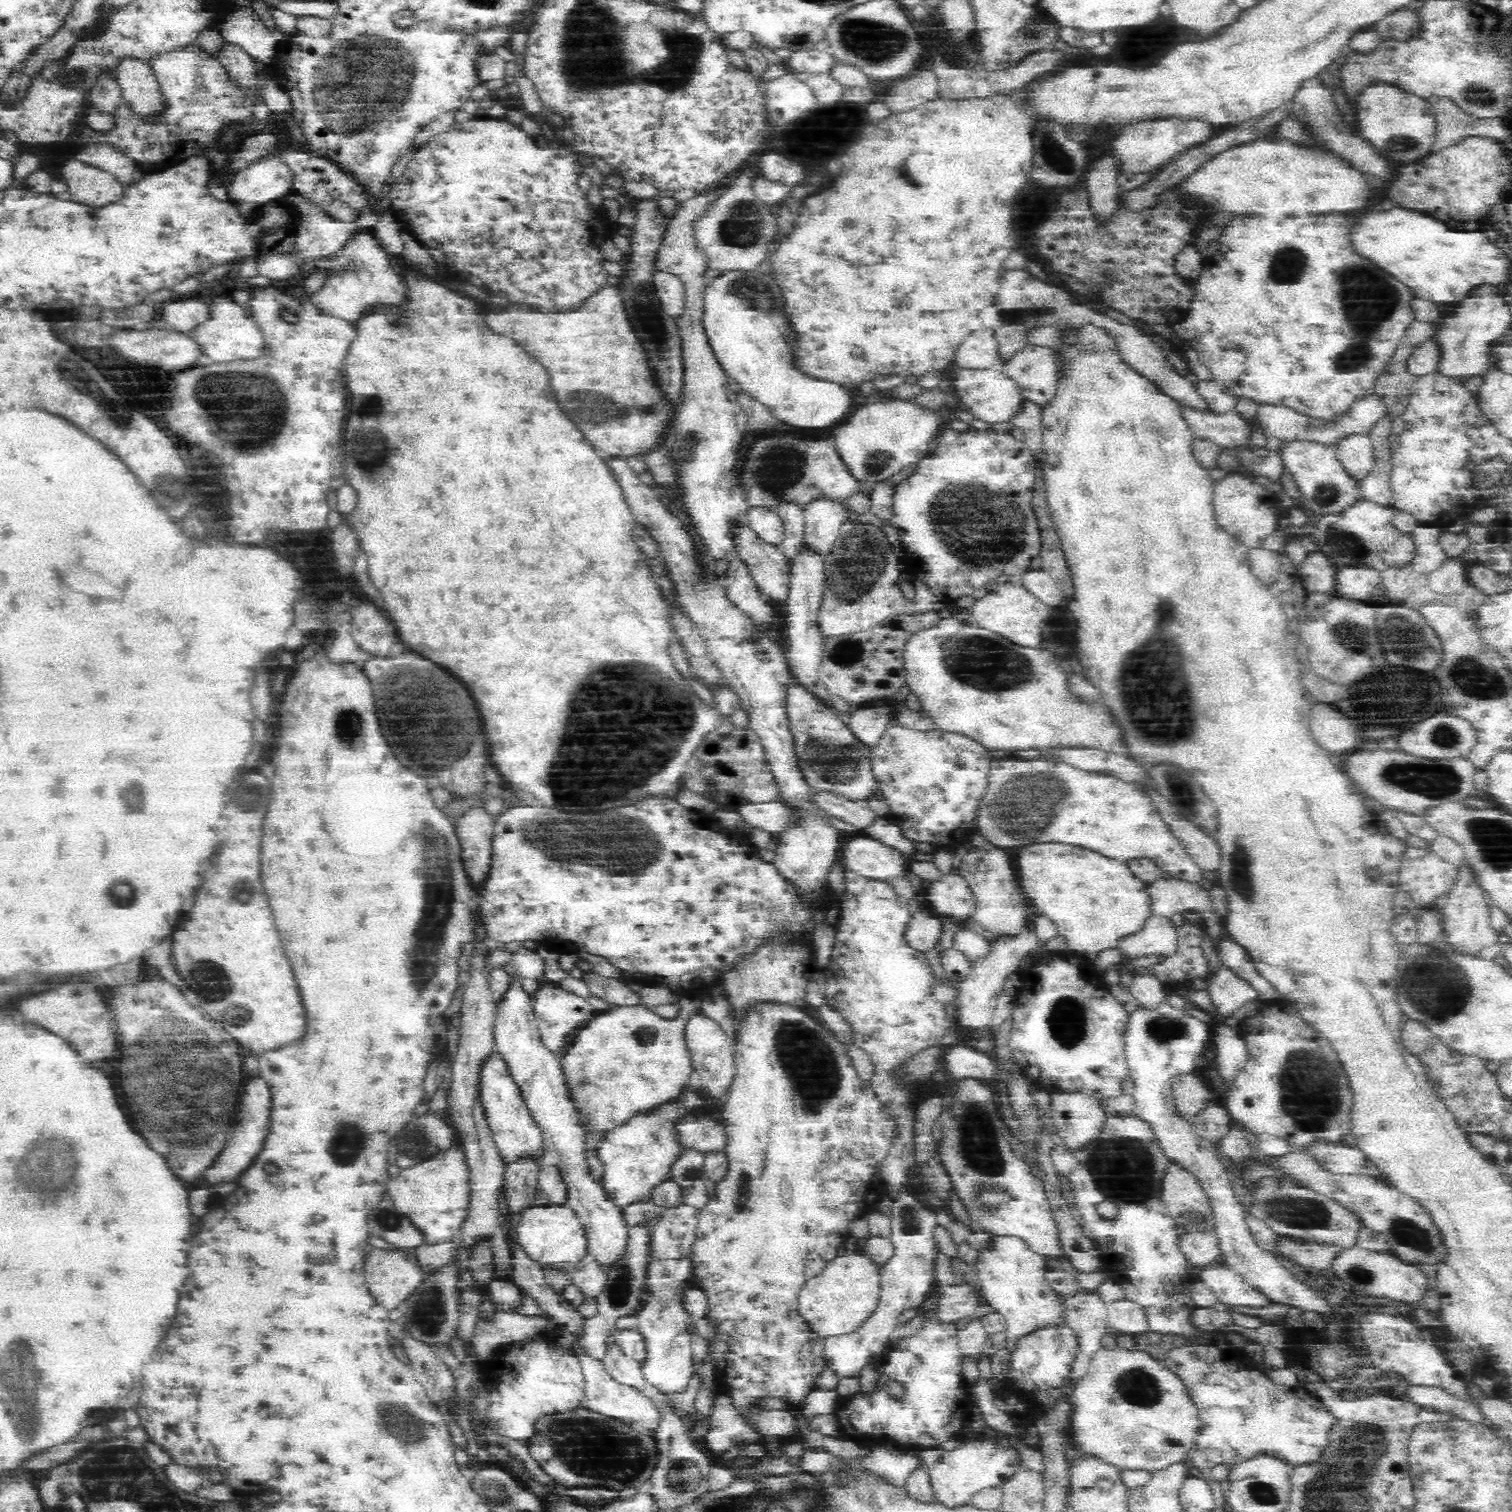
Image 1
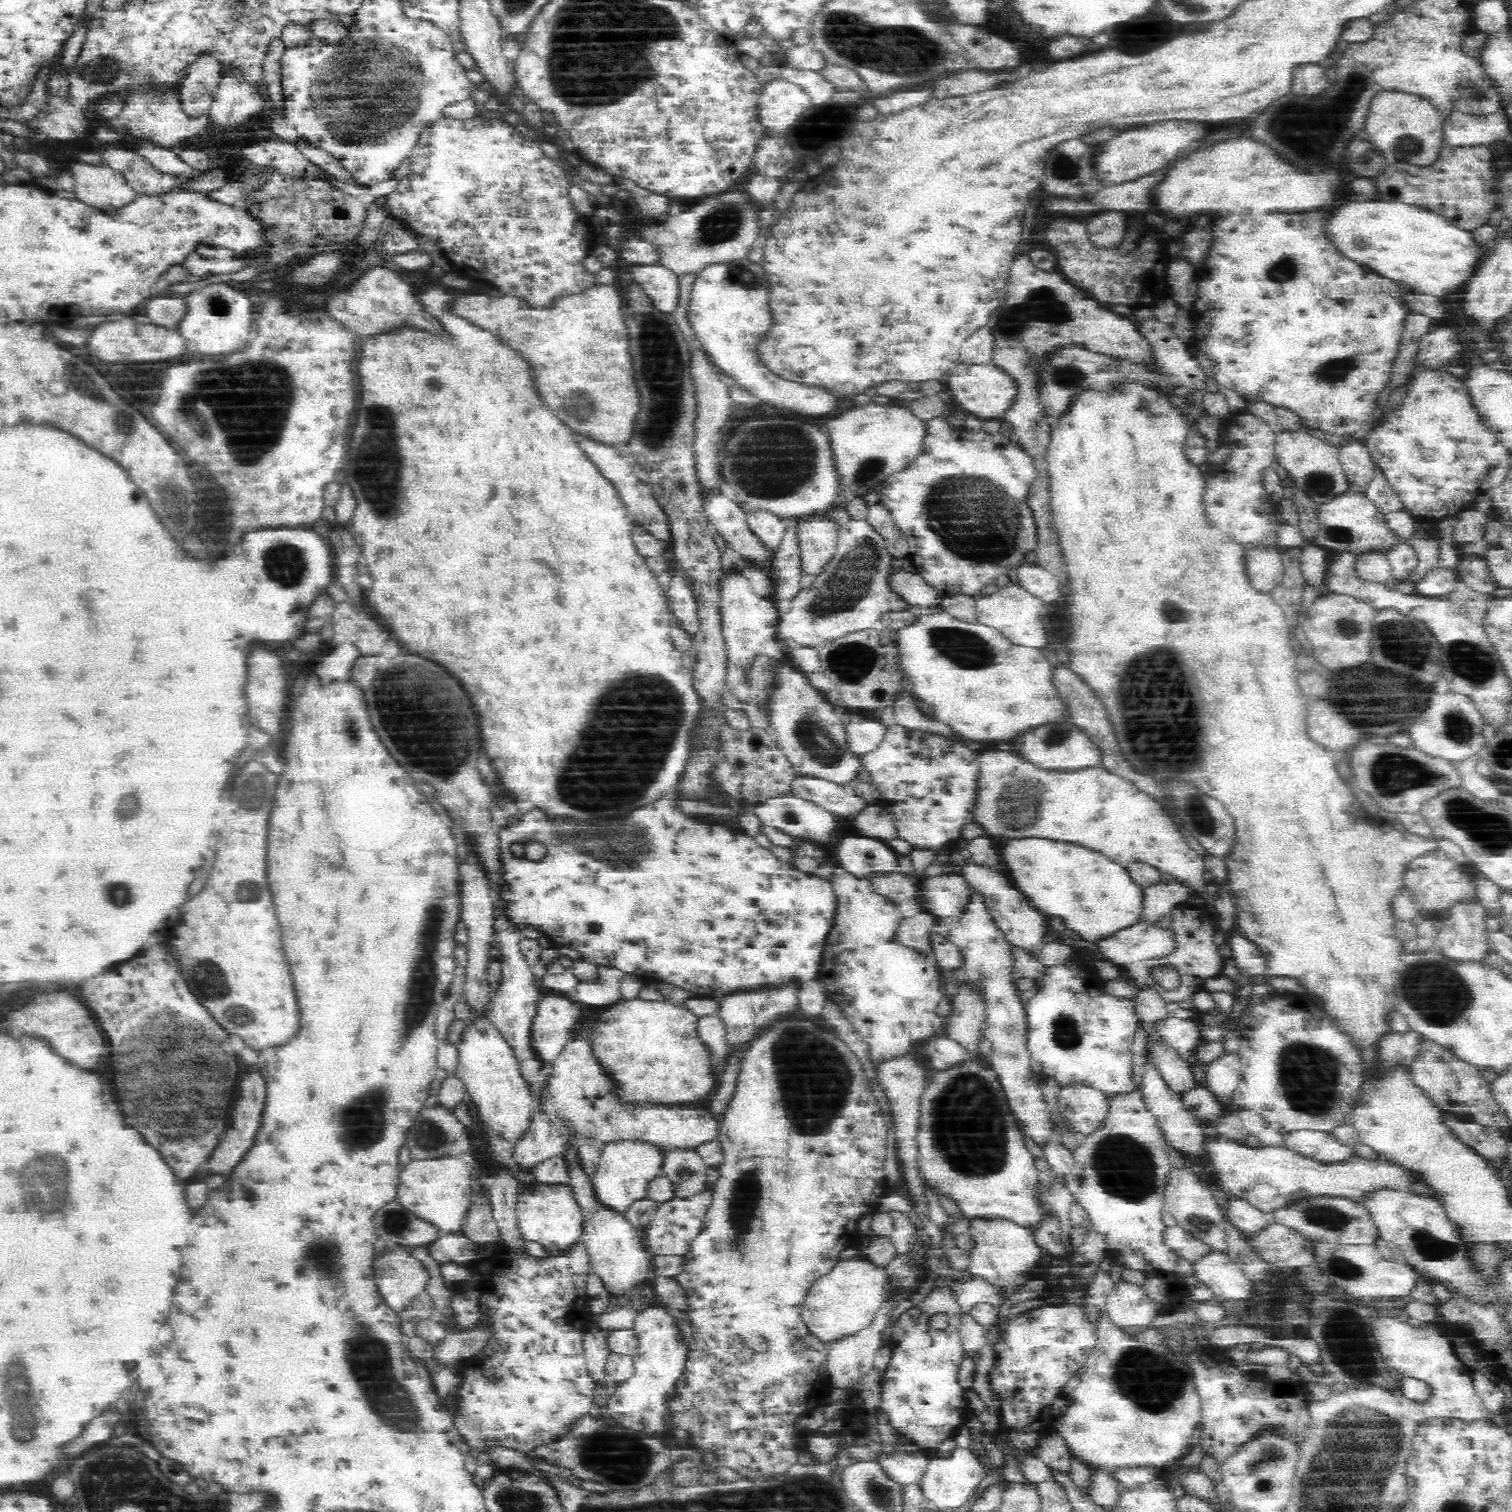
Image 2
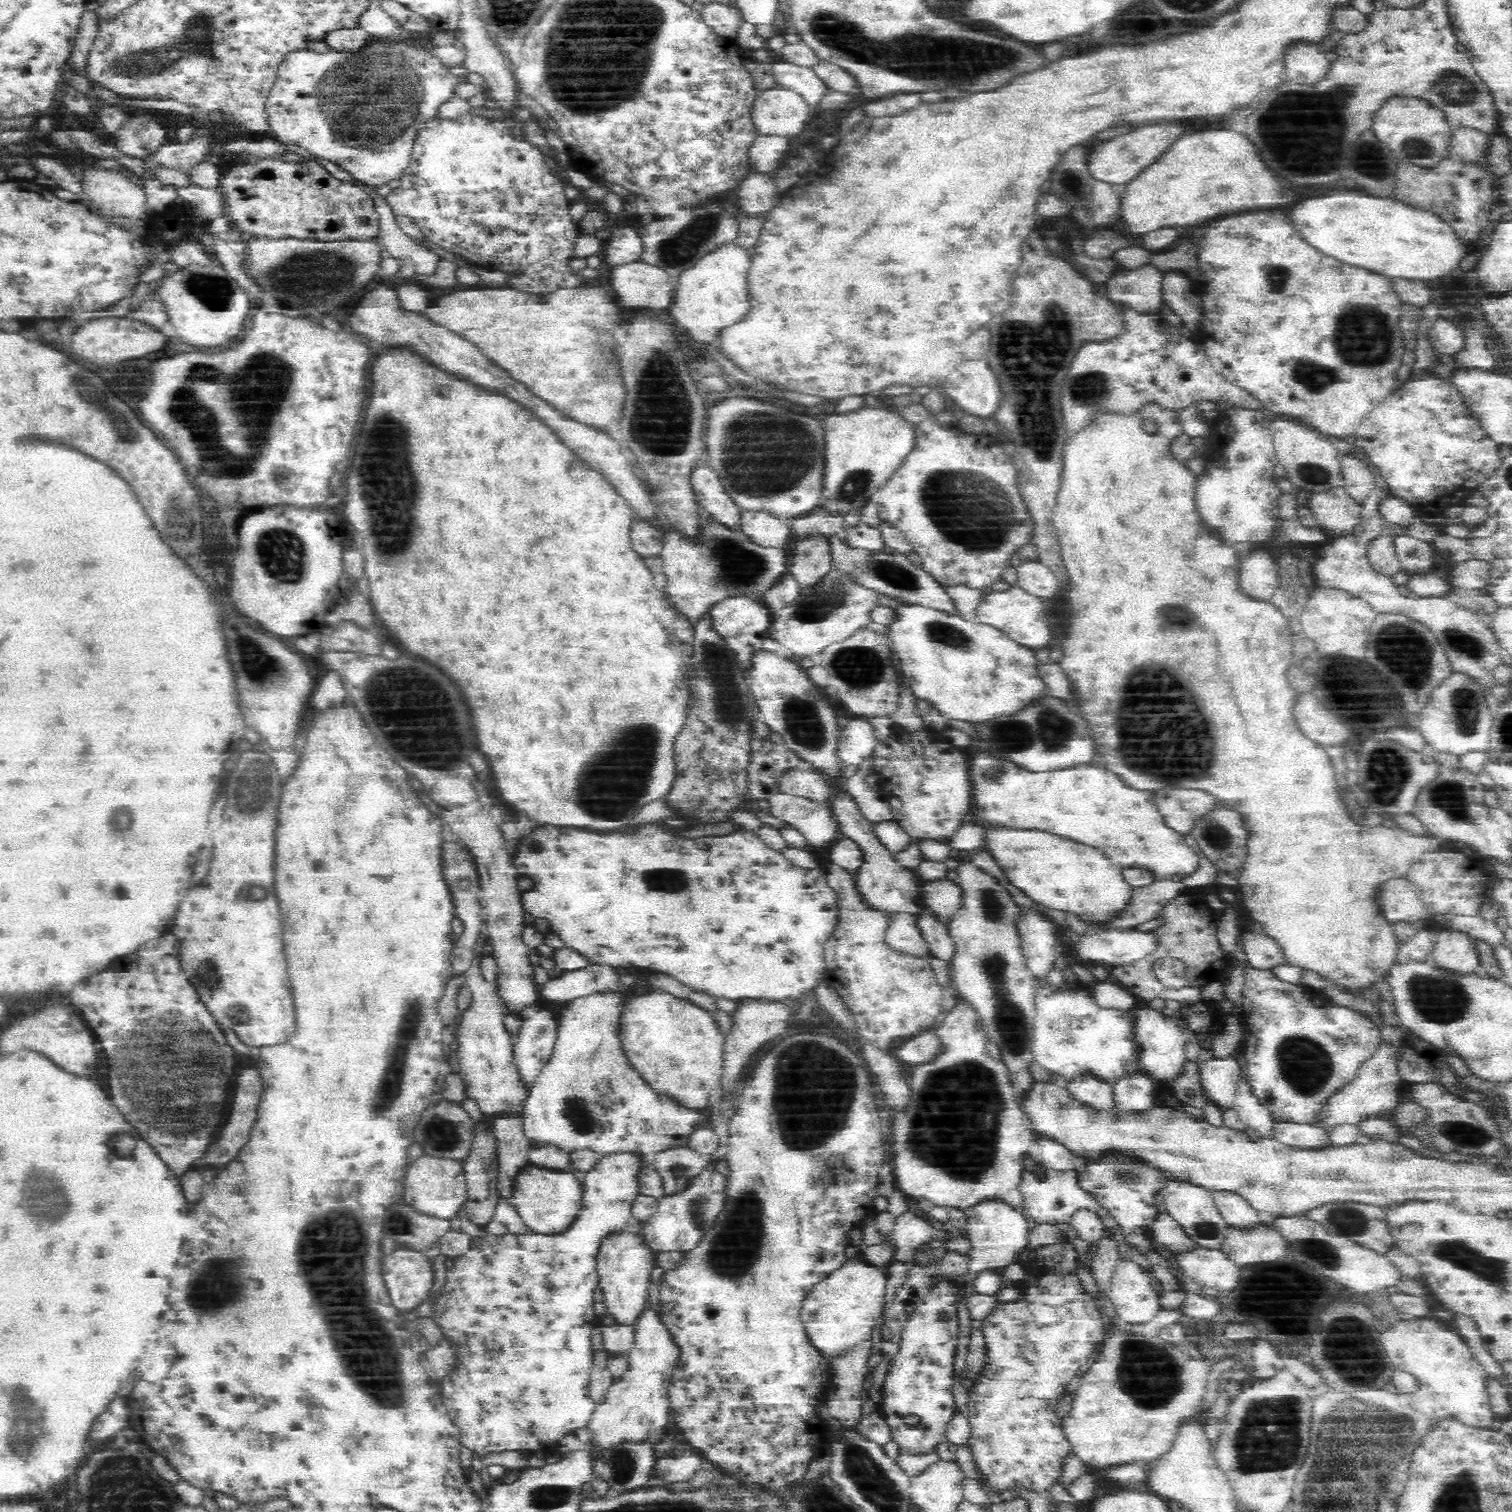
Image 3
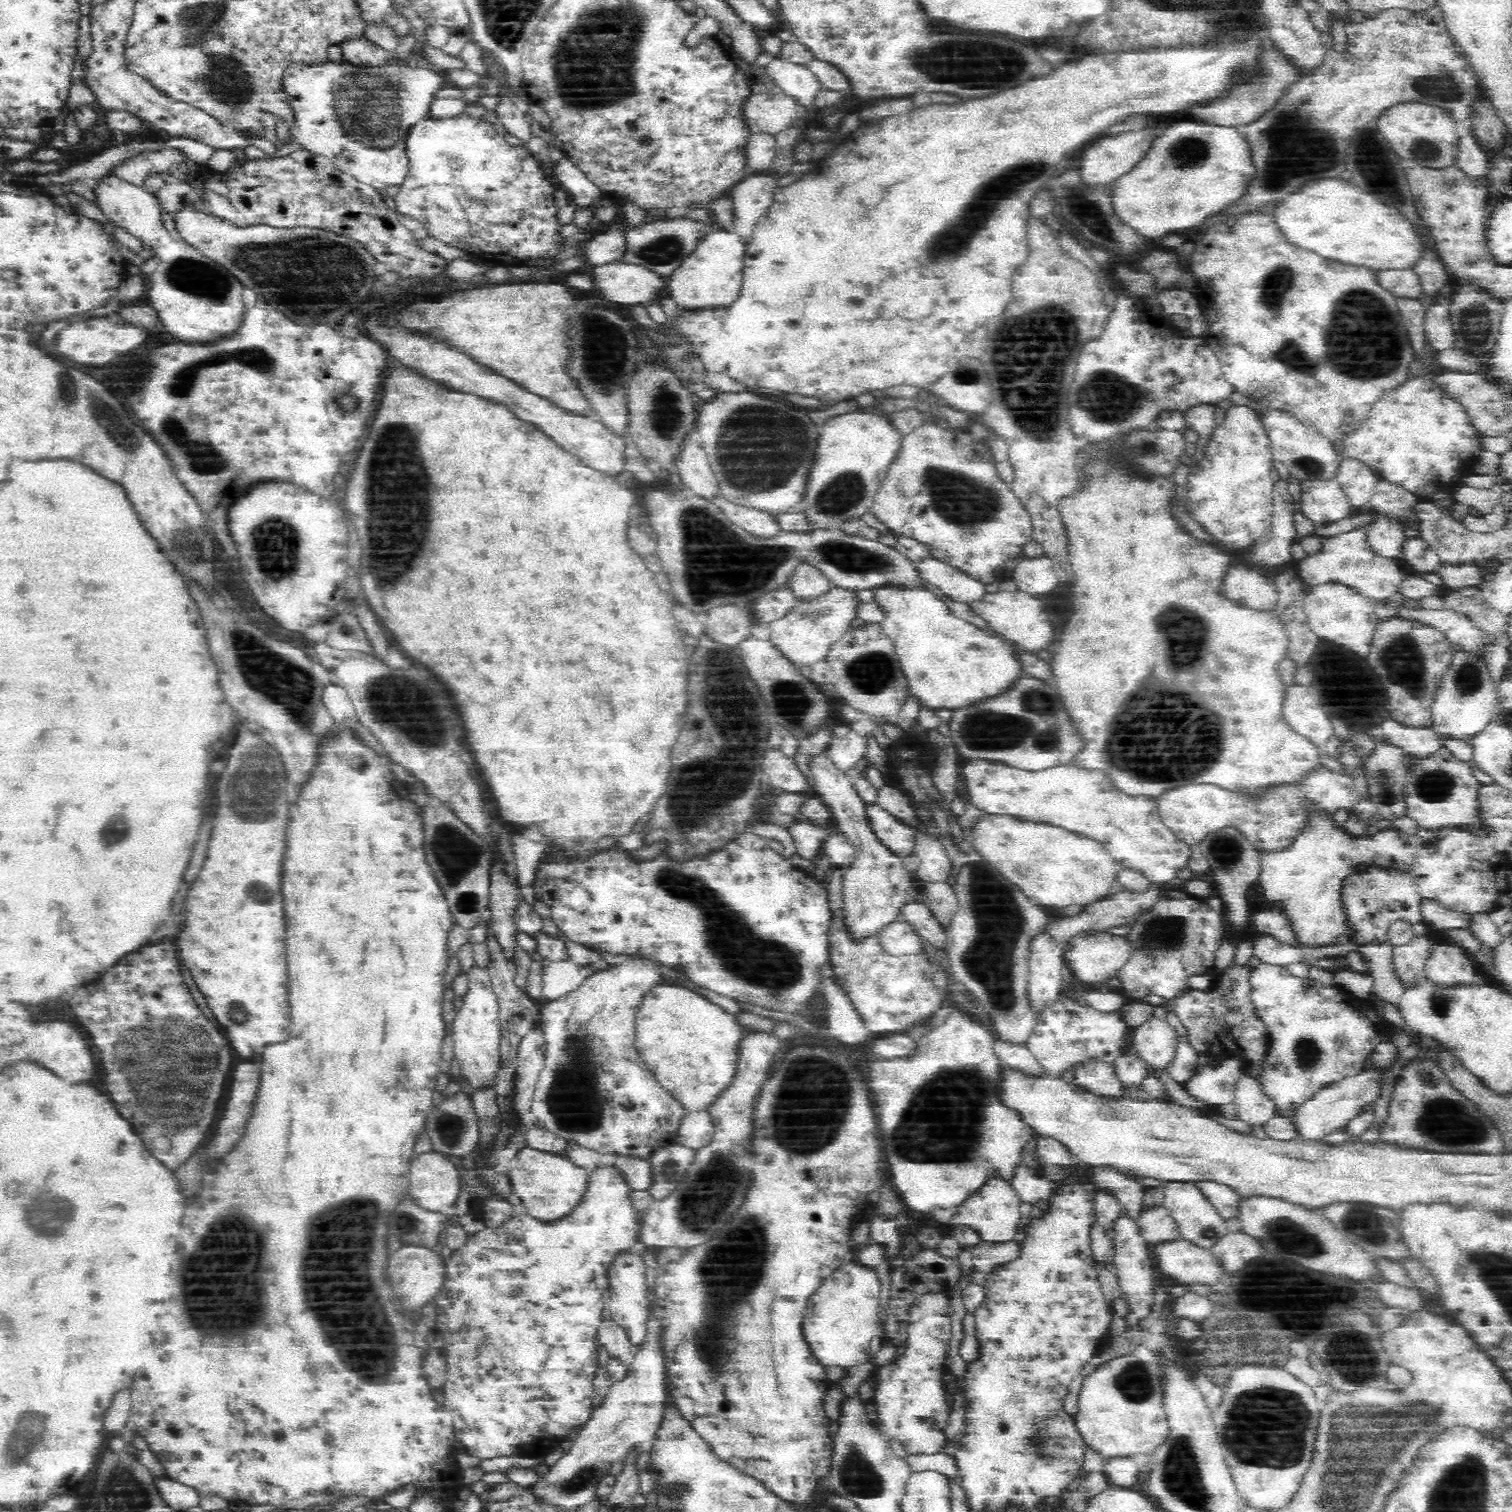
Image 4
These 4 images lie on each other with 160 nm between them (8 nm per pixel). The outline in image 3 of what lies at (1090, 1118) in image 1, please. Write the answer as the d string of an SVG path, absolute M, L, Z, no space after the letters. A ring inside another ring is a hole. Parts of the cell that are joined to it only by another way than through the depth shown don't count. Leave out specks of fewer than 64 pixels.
M1078 1076L1069 1080L1065 1090L1079 1104L1095 1112L1113 1112L1113 1086L1092 1076Z

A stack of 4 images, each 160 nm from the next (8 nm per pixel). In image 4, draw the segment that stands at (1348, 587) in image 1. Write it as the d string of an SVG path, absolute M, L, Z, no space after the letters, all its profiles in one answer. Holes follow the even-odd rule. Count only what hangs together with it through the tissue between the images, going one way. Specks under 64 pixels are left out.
M1380 516L1367 525L1367 543L1375 555L1397 562L1403 558L1405 536L1395 518Z

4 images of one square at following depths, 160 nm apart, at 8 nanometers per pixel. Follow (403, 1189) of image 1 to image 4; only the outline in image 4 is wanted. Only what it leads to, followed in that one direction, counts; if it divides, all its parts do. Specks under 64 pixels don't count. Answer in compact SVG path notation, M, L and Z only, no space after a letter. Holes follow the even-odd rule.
M434 1152L422 1153L411 1162L407 1189L409 1198L422 1210L437 1213L452 1211L462 1192L458 1161Z

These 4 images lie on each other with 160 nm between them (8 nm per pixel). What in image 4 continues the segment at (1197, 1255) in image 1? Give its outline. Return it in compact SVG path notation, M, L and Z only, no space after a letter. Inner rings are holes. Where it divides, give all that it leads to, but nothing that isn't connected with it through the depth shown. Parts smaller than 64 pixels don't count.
M1163 1207L1145 1210L1137 1225L1148 1244L1157 1245L1183 1239L1179 1226Z

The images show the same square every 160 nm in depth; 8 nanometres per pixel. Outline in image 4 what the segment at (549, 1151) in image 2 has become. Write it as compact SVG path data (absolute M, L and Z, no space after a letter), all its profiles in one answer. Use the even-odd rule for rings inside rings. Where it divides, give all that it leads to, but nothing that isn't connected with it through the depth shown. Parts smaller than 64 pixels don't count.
M635 958L631 961L626 961L621 965L610 966L609 969L604 969L596 973L594 977L586 979L585 983L570 994L558 998L555 1001L549 1001L541 1008L544 1036L547 1042L547 1053L545 1056L545 1065L541 1074L539 1075L538 1083L535 1087L532 1103L530 1103L530 1123L536 1125L538 1129L544 1129L546 1133L550 1133L561 1140L578 1144L583 1148L598 1151L599 1153L614 1154L617 1157L634 1157L639 1159L649 1159L656 1151L668 1148L676 1144L676 1138L679 1137L679 1128L683 1124L684 1118L690 1113L673 1094L668 1090L664 1090L652 1074L648 1074L644 1063L637 1056L636 1049L633 1045L634 1030L634 1014L636 1008L640 1004L640 1000L644 995L656 985L662 984L663 967L658 964L644 963L641 959Z

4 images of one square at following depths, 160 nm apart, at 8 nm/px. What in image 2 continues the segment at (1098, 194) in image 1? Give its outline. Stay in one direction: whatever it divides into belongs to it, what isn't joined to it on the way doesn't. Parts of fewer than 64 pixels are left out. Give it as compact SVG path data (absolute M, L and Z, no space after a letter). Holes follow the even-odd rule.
M1114 210L1095 212L1086 225L1091 242L1104 247L1112 247L1114 243L1120 242L1122 232L1124 232L1124 218L1127 216L1127 213Z

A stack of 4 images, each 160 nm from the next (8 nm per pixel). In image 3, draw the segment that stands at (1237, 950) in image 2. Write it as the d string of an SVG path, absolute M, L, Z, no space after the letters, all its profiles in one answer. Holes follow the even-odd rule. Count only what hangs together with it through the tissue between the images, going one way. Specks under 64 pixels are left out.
M1245 932L1237 942L1244 948L1247 968L1268 970L1281 965L1280 948L1277 948L1276 941L1272 941L1272 938L1259 932Z

